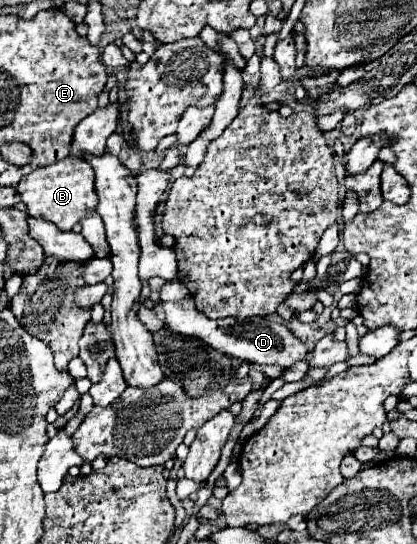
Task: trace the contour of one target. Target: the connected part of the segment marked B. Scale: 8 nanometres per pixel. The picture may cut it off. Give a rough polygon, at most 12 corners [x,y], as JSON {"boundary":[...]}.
{"boundary":[[70,155],[16,185],[26,213],[72,231],[96,211],[94,169]]}

